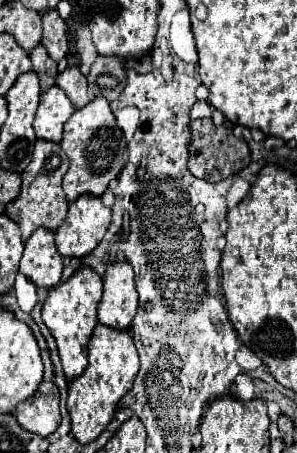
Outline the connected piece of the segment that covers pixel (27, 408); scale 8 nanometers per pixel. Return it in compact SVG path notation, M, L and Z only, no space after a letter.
M42 381L38 385L38 391L16 407L16 419L30 433L42 437L54 433L60 425L58 387L50 381Z

